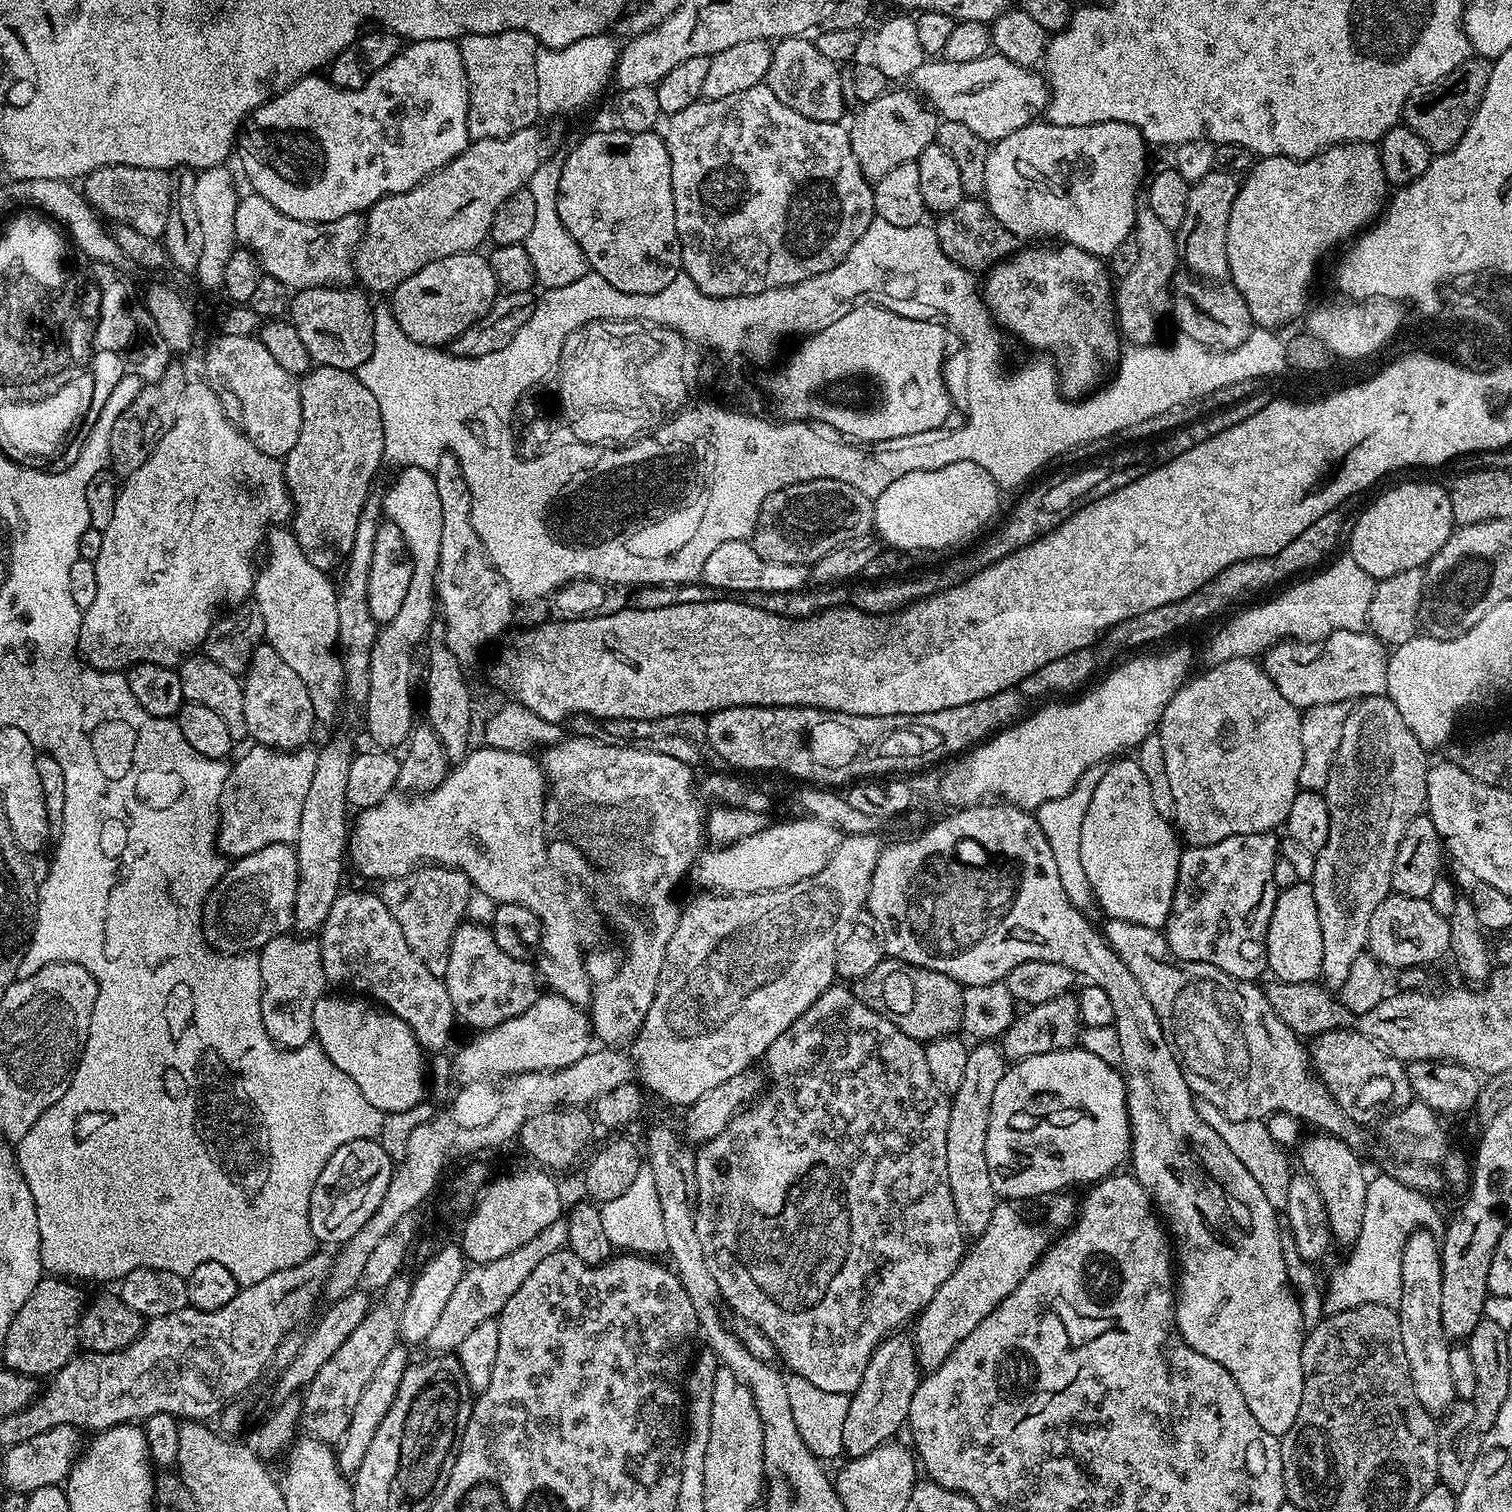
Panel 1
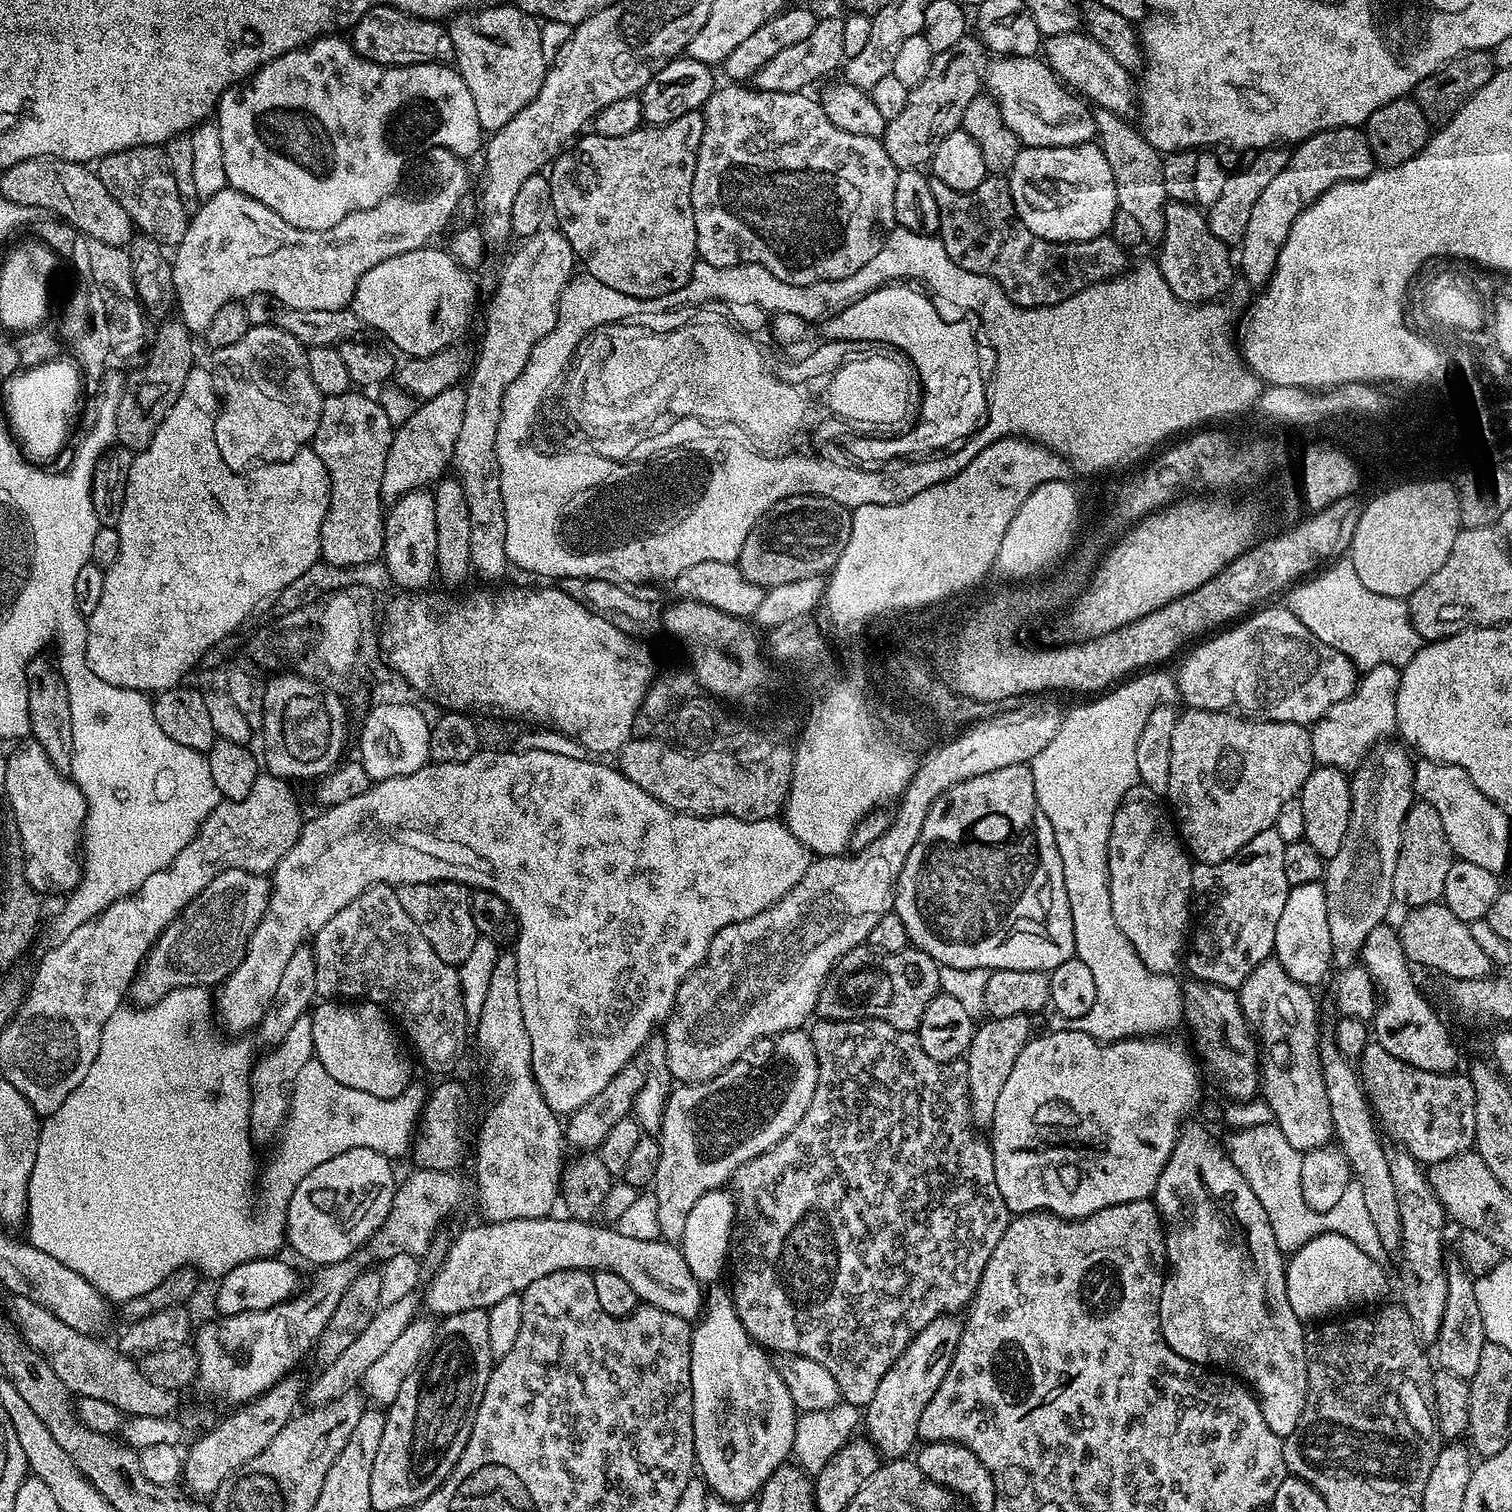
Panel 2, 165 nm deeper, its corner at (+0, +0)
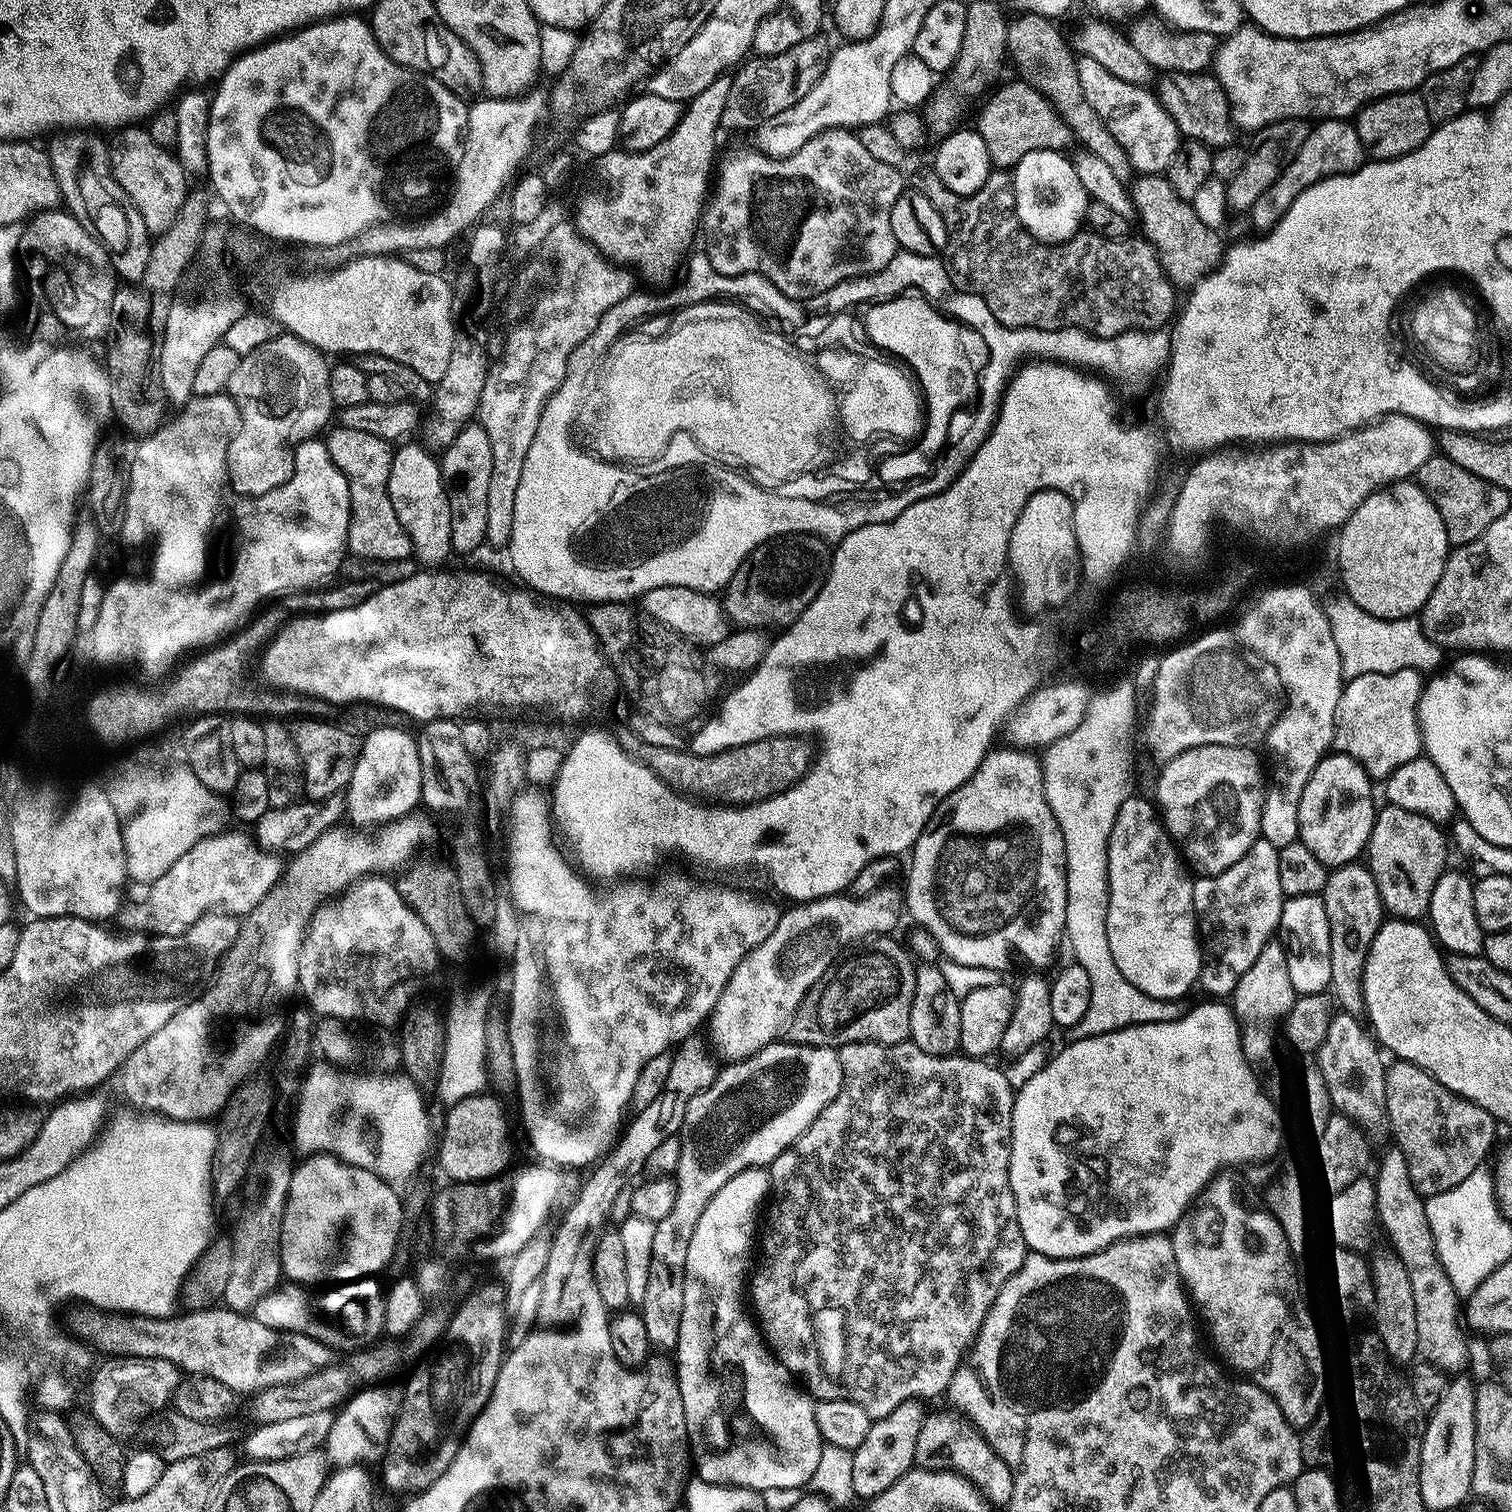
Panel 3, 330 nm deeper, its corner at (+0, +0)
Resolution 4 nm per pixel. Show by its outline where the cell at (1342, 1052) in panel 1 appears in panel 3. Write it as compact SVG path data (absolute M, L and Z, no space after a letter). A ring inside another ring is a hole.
M1396 1060L1387 1065L1386 1096L1388 1115L1400 1131L1398 1147L1408 1159L1413 1186L1431 1198L1458 1186L1485 1163L1496 1140L1498 1121L1482 1106L1452 1092L1424 1068L1409 1060Z

